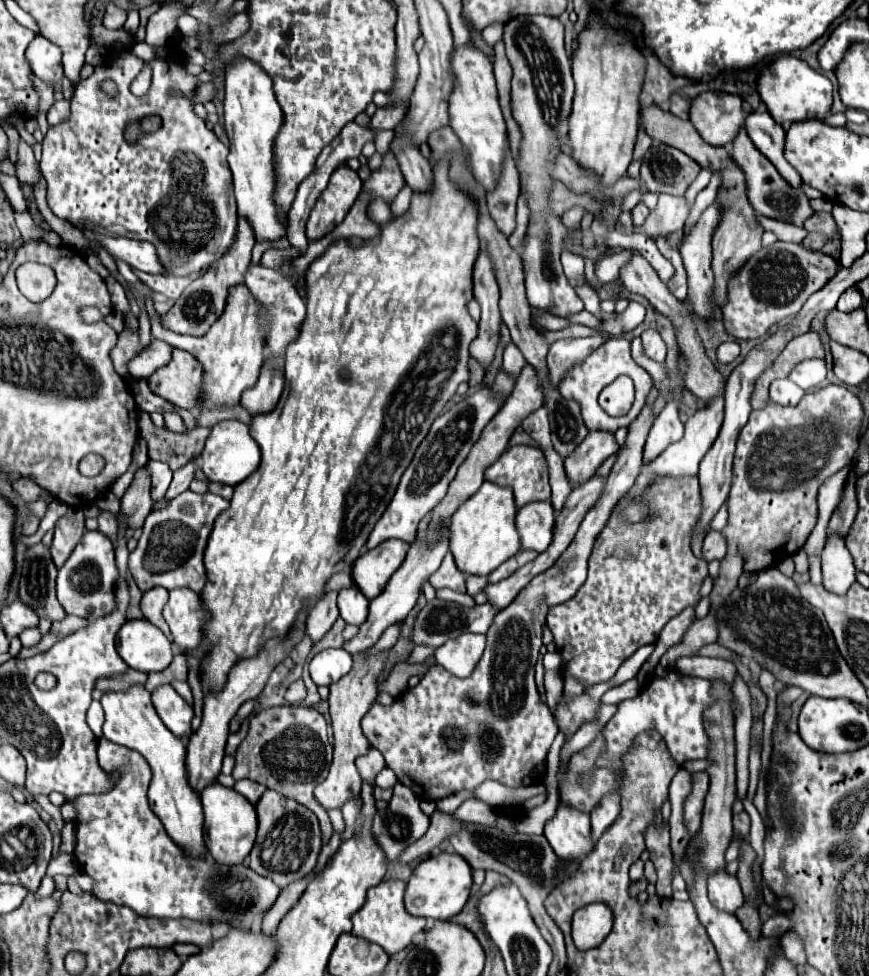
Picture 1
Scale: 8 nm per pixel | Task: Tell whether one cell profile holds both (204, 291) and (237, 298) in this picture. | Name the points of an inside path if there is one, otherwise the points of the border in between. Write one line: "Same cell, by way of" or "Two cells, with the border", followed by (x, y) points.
Two cells, with the border (160, 315), (160, 324), (162, 328), (165, 328), (165, 331), (172, 331), (181, 335), (204, 336), (224, 311), (229, 289), (244, 283)

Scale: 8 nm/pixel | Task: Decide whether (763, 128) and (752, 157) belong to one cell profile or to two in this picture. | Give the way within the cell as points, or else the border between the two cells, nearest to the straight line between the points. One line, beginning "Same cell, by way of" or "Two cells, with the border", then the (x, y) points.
Two cells, with the border (743, 129), (748, 133), (756, 148), (764, 156), (767, 156), (768, 160), (776, 167), (780, 176), (783, 176), (784, 180), (792, 188), (800, 189)

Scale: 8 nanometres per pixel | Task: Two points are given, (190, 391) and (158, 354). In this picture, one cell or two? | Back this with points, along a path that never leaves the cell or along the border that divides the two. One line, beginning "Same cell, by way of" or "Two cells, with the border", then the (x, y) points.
Two cells, with the border (148, 378), (152, 377), (152, 374), (156, 372), (158, 368), (163, 368), (164, 366), (167, 366), (170, 363), (170, 360), (172, 359), (173, 349)

